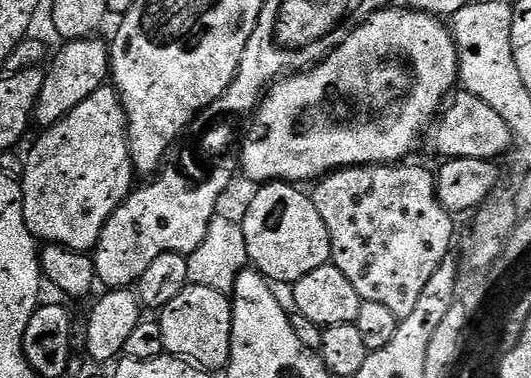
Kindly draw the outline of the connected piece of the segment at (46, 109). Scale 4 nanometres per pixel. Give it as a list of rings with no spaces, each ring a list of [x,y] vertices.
[[[100,37],[69,39],[63,46],[53,57],[52,64],[51,59],[47,64],[42,93],[36,98],[34,119],[44,129],[62,121],[62,117],[66,117],[70,109],[82,105],[82,101],[86,101],[86,97],[94,93],[94,89],[105,86],[110,79],[110,47],[105,40],[103,43]]]

